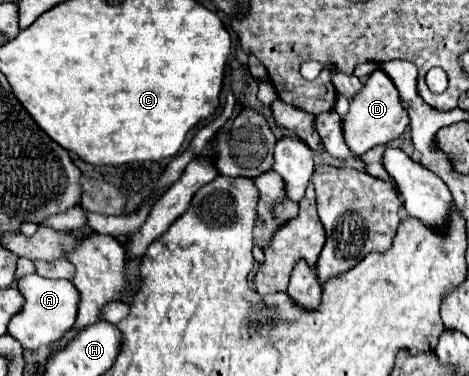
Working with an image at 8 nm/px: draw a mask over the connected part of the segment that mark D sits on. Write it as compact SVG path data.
M375 70L369 80L365 82L363 90L359 92L357 100L353 100L347 118L343 120L343 134L345 134L345 144L355 152L355 154L365 154L367 150L387 144L395 140L397 136L403 134L403 130L409 126L409 114L405 106L401 104L399 92L393 84L393 80L383 72Z

